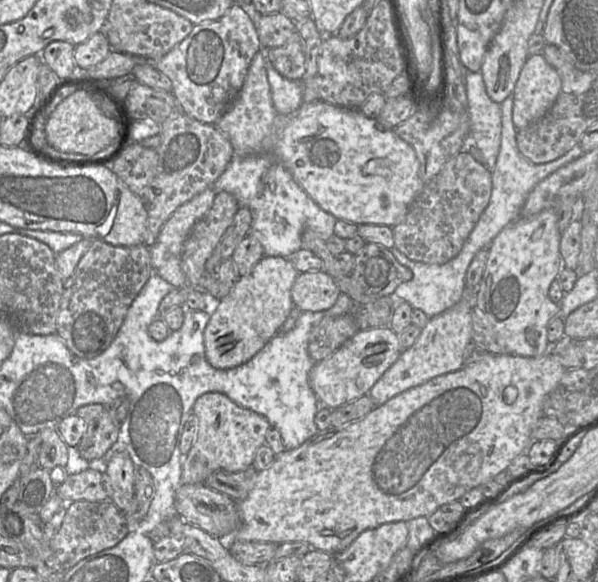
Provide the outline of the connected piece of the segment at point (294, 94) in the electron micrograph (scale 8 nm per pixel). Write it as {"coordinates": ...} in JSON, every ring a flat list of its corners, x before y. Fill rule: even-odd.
{"coordinates":[[261,46,260,52,265,60,267,79,271,88,273,106,281,115,296,111,302,101,303,86,301,80,291,80,280,75,268,59,268,51,272,48]]}

